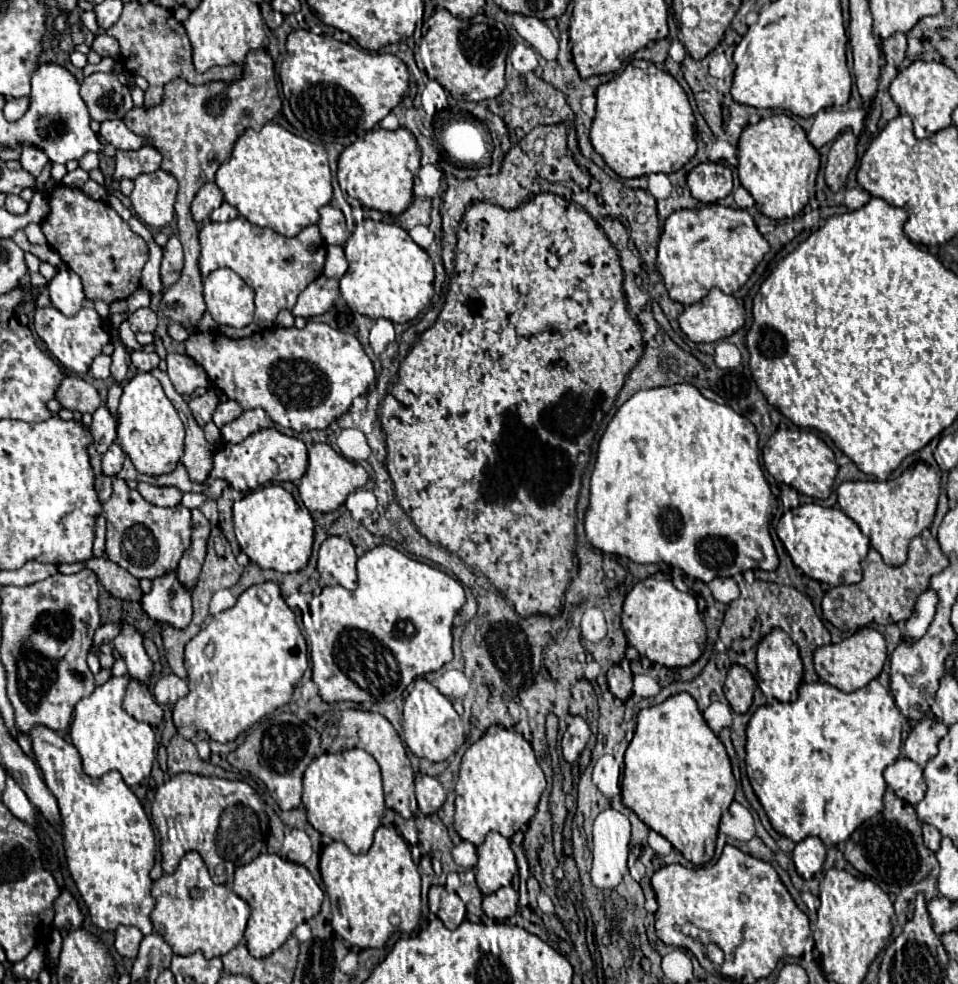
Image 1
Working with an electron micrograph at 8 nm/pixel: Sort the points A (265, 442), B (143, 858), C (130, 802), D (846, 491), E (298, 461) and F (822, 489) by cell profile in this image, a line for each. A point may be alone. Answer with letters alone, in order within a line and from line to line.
A E
B C
D
F

